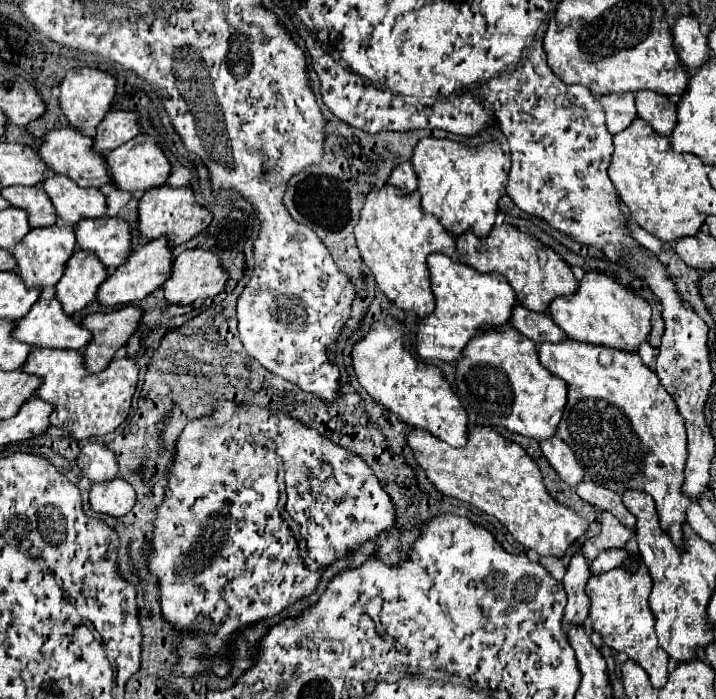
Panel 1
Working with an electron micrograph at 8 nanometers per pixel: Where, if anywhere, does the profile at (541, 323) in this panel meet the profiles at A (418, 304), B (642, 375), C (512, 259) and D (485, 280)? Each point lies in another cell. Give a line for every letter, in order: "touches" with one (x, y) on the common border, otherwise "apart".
A: apart
B: touches (551, 341)
C: touches (529, 308)
D: touches (511, 312)

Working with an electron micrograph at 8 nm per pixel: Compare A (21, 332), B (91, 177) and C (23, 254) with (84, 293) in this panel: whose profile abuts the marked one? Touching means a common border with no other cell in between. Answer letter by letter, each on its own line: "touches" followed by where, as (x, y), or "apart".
A: touches (62, 308)
B: apart
C: touches (63, 267)

